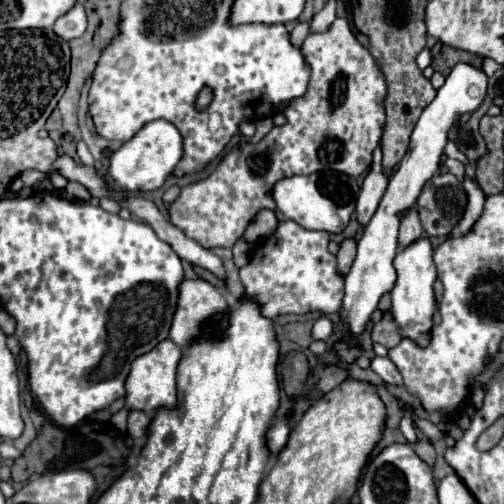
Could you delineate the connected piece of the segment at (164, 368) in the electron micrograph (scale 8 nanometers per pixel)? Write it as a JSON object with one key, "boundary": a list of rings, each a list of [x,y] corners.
{"boundary":[[[164,339],[152,351],[148,351],[132,361],[130,375],[126,377],[125,416],[131,410],[154,413],[160,407],[168,407],[168,409],[174,407],[174,401],[176,401],[176,365],[178,365],[180,357],[182,357],[180,347],[174,341]]]}

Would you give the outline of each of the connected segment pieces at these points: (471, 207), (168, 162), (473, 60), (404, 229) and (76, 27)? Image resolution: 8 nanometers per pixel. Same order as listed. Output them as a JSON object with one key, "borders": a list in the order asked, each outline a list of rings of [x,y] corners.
{"borders":[[[[464,175],[464,189],[468,195],[468,203],[466,203],[466,211],[464,217],[460,219],[460,223],[454,227],[454,235],[462,235],[470,231],[470,225],[474,225],[474,221],[482,215],[484,209],[484,193],[478,187],[478,183],[474,179],[470,179],[468,175]]],[[[164,119],[152,121],[152,123],[144,125],[132,139],[124,141],[116,153],[112,153],[108,175],[124,191],[158,189],[172,175],[174,167],[182,159],[182,155],[184,155],[182,145],[184,145],[184,141],[182,141],[182,135],[176,129],[176,125],[172,125],[170,121],[164,121]]],[[[444,45],[442,51],[432,59],[432,67],[434,71],[442,73],[442,75],[448,75],[450,69],[458,63],[458,61],[466,61],[470,65],[482,65],[482,59],[476,57],[474,53],[468,53],[468,51],[462,51],[462,49],[454,49],[454,47],[448,47]]],[[[408,207],[406,213],[400,217],[400,237],[398,237],[398,243],[400,247],[406,247],[410,245],[410,241],[418,239],[424,235],[424,229],[420,225],[420,219],[418,219],[418,211],[416,207]]],[[[76,3],[68,13],[58,17],[52,29],[66,41],[80,37],[86,31],[86,13],[84,13],[82,3]]]]}

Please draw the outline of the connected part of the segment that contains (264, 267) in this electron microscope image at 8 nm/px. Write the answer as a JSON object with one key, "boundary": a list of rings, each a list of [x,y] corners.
{"boundary":[[[284,221],[278,225],[272,237],[260,241],[254,247],[250,263],[240,269],[240,279],[244,283],[246,293],[250,293],[262,305],[264,317],[274,319],[278,315],[304,315],[310,311],[338,313],[342,309],[344,275],[338,271],[336,257],[328,251],[328,241],[330,241],[328,231],[308,231],[294,221]]]}

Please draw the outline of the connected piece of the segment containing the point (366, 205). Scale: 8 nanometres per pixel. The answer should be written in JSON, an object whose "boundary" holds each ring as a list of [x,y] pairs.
{"boundary":[[[380,145],[374,149],[374,155],[372,155],[372,165],[370,165],[370,171],[364,179],[364,185],[362,185],[362,191],[358,195],[358,203],[356,203],[356,211],[358,211],[358,221],[362,225],[366,225],[370,221],[370,217],[376,213],[378,209],[378,203],[384,195],[388,187],[388,175],[382,167],[382,149]]]}

